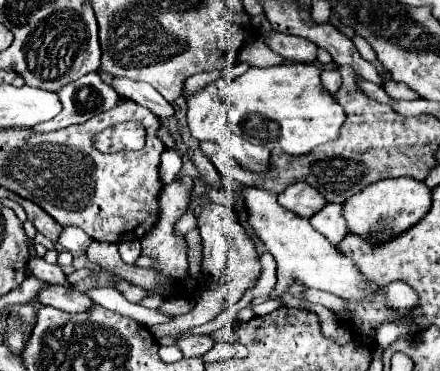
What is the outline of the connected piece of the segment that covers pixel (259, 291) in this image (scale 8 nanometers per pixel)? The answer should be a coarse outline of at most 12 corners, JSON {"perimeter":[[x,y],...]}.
{"perimeter":[[260,255],[260,279],[231,310],[233,323],[252,299],[266,297],[276,285],[276,261]]}

